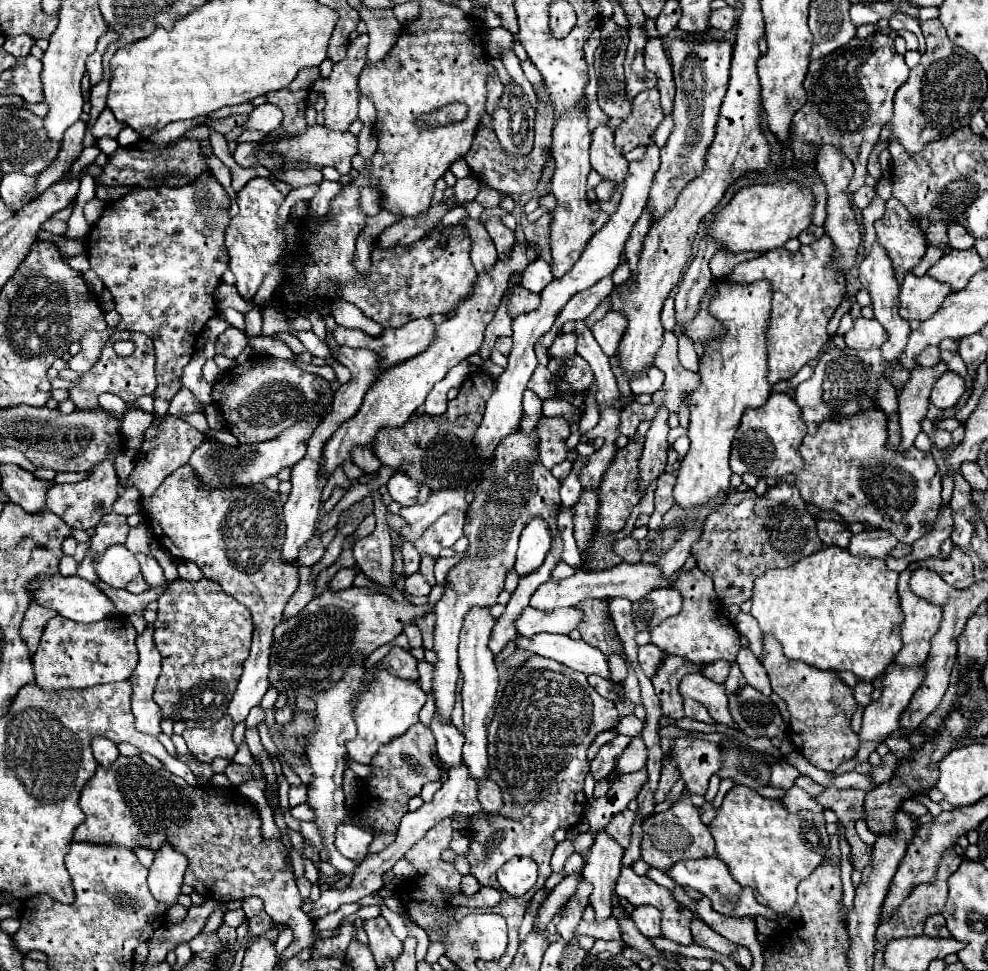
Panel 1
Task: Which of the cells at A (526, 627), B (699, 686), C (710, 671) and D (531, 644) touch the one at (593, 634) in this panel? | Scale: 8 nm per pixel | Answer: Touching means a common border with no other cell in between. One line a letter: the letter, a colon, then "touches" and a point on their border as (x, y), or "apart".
A: touches (581, 616)
B: apart
C: apart
D: touches (595, 647)

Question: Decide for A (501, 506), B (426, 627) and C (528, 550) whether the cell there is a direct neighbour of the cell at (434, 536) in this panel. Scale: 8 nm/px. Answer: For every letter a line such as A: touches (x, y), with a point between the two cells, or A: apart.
A: touches (463, 524)
B: apart
C: apart

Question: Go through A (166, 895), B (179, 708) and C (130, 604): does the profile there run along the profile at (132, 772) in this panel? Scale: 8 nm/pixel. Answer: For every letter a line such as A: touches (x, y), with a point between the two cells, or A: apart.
A: touches (178, 850)
B: apart
C: apart

